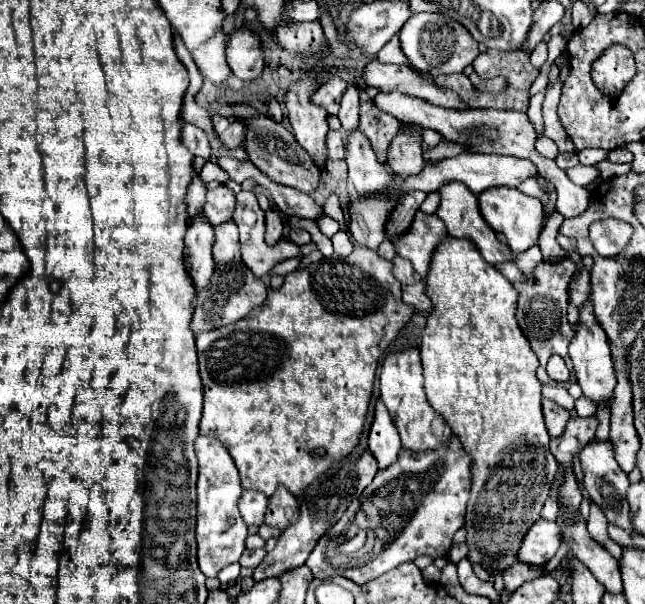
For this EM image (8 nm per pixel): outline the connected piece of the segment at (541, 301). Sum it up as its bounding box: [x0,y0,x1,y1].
[514,258,576,388]

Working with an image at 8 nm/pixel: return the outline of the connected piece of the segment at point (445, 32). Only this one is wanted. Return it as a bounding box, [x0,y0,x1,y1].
[398,14,478,76]

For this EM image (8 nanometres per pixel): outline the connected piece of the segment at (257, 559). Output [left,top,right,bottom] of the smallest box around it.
[238,548,266,568]

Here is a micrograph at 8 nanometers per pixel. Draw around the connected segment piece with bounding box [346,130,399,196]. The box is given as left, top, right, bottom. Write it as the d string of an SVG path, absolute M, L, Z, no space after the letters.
M354 130L346 138L346 162L348 178L360 196L388 192L399 187L399 182L387 172L385 165L376 160L374 150L360 130Z

